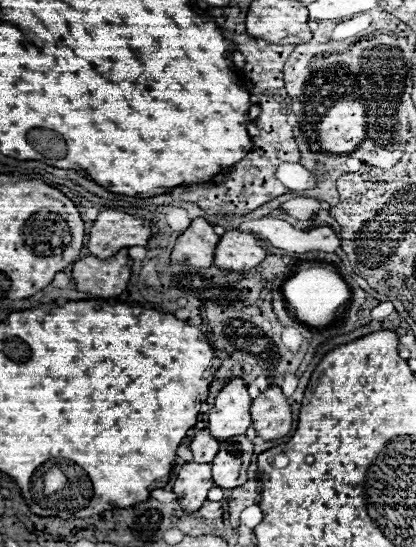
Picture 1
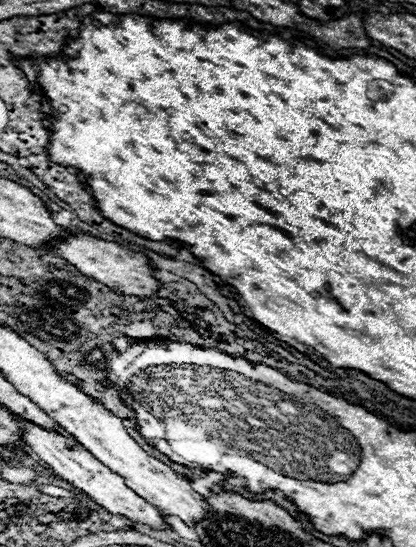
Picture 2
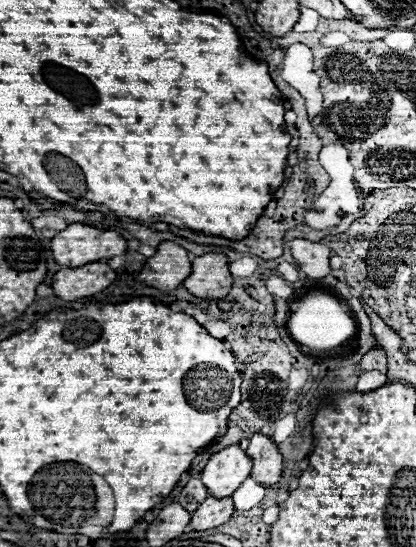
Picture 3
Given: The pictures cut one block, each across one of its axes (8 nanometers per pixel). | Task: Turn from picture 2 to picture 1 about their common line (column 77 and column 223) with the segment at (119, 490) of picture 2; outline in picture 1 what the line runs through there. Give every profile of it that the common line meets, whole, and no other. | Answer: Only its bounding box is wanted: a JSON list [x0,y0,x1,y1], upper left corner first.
[212,436,254,488]

